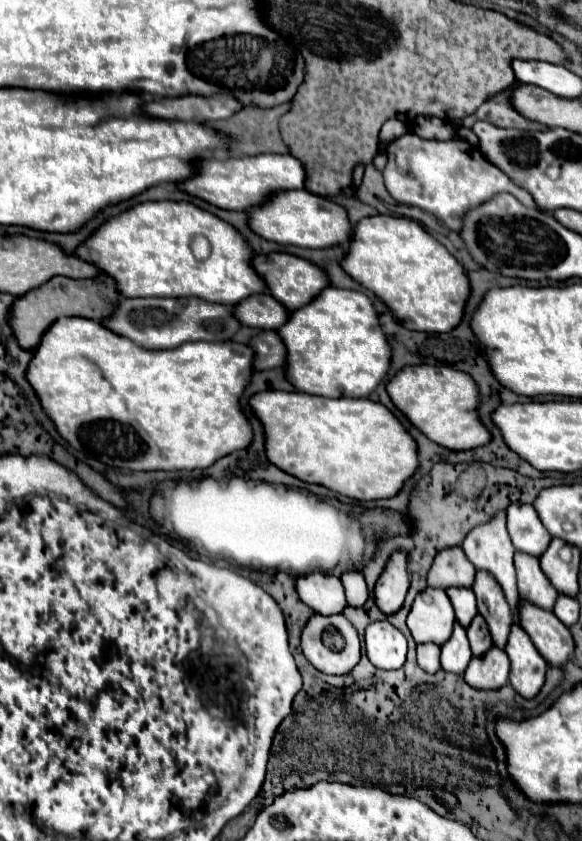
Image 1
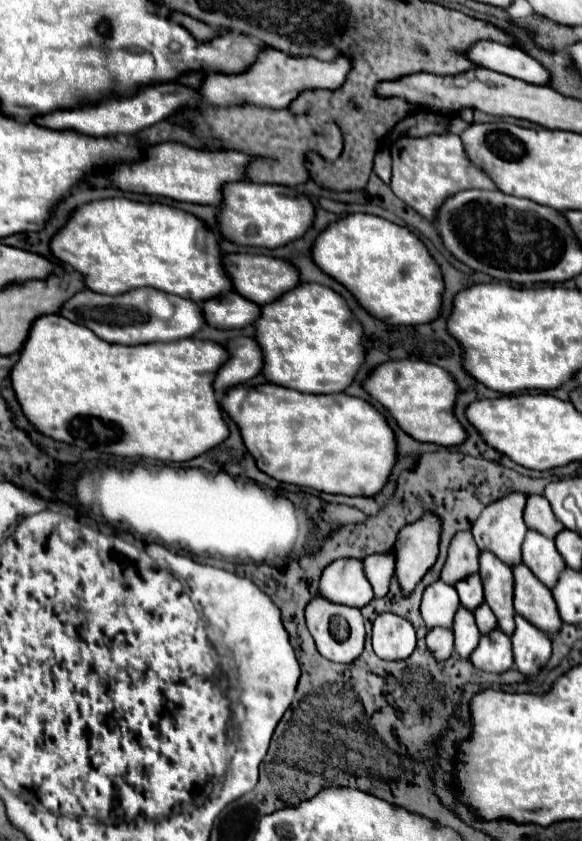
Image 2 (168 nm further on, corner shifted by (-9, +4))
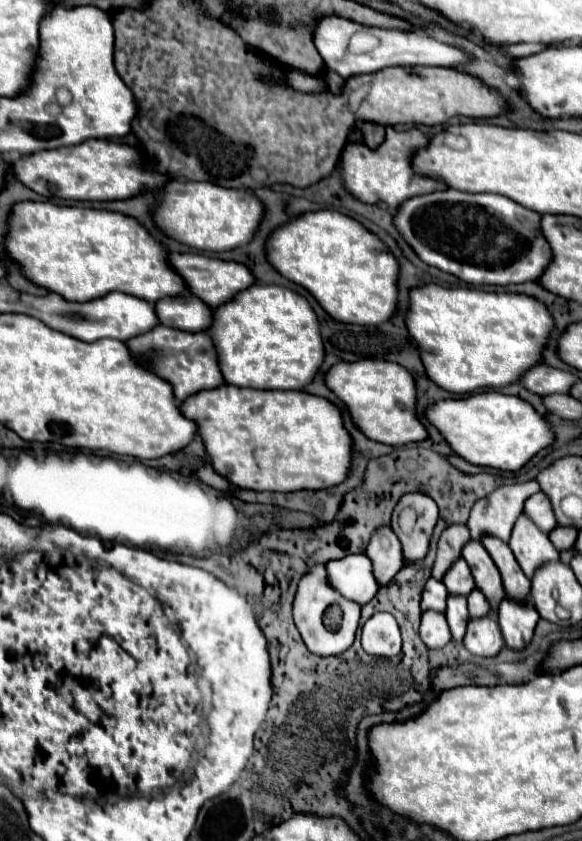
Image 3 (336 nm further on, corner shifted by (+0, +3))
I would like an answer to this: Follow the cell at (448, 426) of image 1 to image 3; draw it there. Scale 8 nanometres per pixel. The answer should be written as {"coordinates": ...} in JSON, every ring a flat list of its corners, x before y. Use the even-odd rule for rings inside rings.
{"coordinates":[[360,359,354,363,336,363,334,367,330,367,324,373,324,383,326,387,346,405,352,423,356,425,358,431,362,431,368,439,384,443,384,445,408,445,408,443,416,443,416,441,424,441,426,439,426,429,422,427,422,423,416,419,416,387,412,381,412,375,400,367,398,363,390,363,390,361,380,361,380,359]]}

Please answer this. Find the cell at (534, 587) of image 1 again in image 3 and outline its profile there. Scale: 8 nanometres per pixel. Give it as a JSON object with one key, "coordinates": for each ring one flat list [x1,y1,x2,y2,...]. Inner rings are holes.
{"coordinates":[[524,513,514,525,508,545,528,579,540,565,558,559,558,549,554,549,548,533,542,533]]}

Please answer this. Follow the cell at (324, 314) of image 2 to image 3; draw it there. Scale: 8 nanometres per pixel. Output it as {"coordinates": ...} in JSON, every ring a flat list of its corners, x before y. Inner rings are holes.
{"coordinates":[[250,285,250,289,240,291,236,297,232,297,230,301,226,301,220,307,214,307,214,325,210,325,208,329,210,339,214,341,214,345,218,345,218,365,222,365,222,377,226,377,228,385,236,385,236,387,252,387,252,389,302,389,304,385,308,385,312,381,312,377,316,375,316,371,320,369,320,363,324,359,324,347,322,347,322,339,320,339,320,331,318,331,318,321,316,315,312,311,312,307,308,305,308,301,286,289,286,287,278,287,278,285]]}

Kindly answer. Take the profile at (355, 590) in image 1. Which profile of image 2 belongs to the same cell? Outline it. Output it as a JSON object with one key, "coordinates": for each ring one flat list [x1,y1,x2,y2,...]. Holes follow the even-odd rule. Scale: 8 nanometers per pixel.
{"coordinates":[[385,552,385,554,375,554,363,560,365,576,373,586,375,598,383,598,389,590,389,580,395,572,395,554]]}

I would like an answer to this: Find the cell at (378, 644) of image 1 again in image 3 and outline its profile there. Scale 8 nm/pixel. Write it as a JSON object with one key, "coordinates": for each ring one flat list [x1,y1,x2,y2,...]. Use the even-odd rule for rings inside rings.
{"coordinates":[[374,613,362,627,362,647,378,657,398,655,402,639,396,619,390,613]]}

